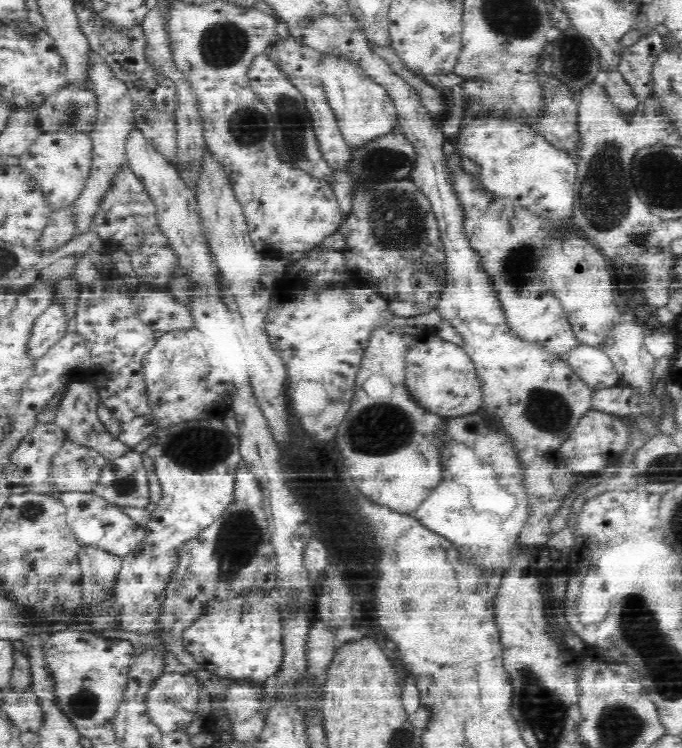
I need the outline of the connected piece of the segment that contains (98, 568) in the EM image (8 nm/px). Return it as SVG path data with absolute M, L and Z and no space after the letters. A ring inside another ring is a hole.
M84 546L77 556L81 572L84 574L84 599L81 604L86 605L108 598L108 589L113 586L116 574L120 572L122 558L114 556L96 546ZM106 588L106 590L104 590Z

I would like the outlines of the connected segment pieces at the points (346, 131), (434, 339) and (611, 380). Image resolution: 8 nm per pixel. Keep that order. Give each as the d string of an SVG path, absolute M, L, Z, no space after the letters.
M326 56L322 66L326 70L326 76L322 80L325 94L338 116L340 132L352 150L360 150L374 140L380 140L383 136L397 131L397 111L384 88L364 76L358 66L342 59L336 60L334 56Z
M435 331L404 335L404 337L408 337L408 340L406 340L408 349L404 354L405 382L418 404L430 412L440 414L440 416L448 416L448 418L478 413L476 410L480 410L482 407L481 382L476 373L474 362L465 348L462 345L454 344L450 340L440 338Z
M579 342L564 358L594 392L620 385L616 365L600 347Z

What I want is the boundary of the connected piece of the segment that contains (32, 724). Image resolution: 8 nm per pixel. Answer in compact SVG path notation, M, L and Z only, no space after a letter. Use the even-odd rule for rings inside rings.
M10 693L6 700L1 710L12 728L16 726L20 732L38 732L43 727L45 714L39 698L32 695L15 697Z

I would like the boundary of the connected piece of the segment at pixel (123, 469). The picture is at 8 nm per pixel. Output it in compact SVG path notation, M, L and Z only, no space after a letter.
M144 453L126 454L116 460L109 460L108 468L104 467L104 476L100 476L96 494L104 496L118 506L142 506L148 510L153 506L149 491L149 478L143 463Z

